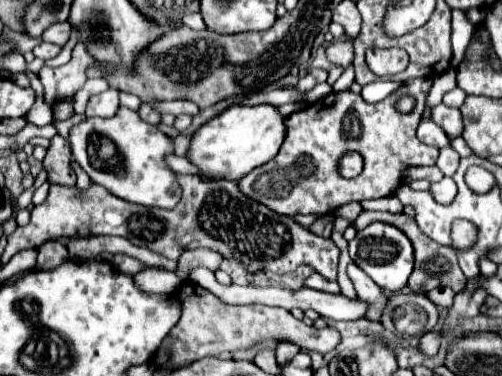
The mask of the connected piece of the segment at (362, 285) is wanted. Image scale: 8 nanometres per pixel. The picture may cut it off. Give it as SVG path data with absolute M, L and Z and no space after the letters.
M349 263L347 273L349 273L349 277L351 277L353 285L355 285L355 291L357 291L359 299L367 303L367 319L373 321L373 323L381 323L383 309L387 307L389 297L363 271L359 271L359 267L355 263Z

